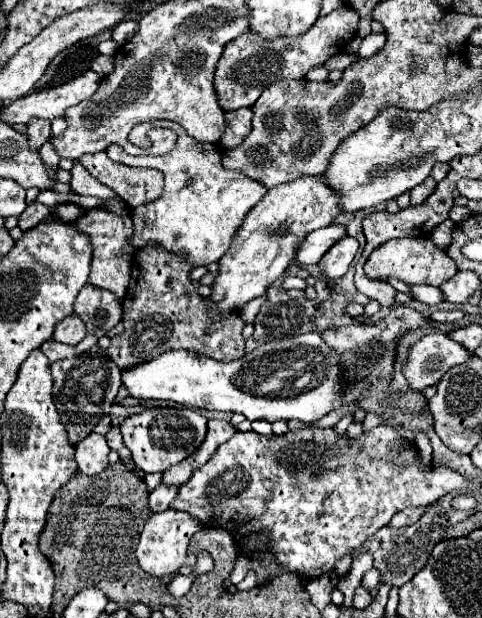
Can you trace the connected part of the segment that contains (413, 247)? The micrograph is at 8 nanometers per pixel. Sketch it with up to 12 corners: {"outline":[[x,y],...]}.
{"outline":[[430,239],[382,243],[368,257],[370,279],[440,287],[456,263]]}

